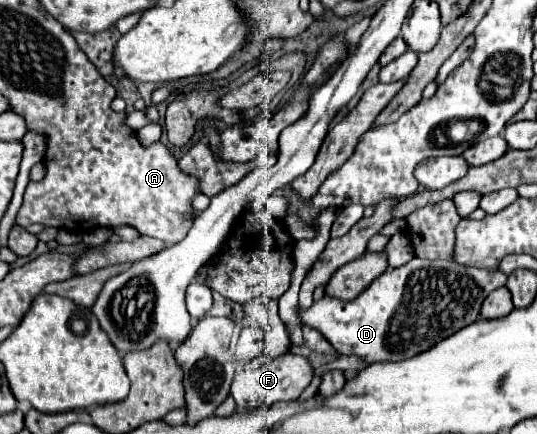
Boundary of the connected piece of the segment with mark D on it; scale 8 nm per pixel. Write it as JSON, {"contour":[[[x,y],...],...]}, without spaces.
{"contour":[[[413,257],[409,263],[387,269],[383,275],[379,275],[357,299],[353,301],[339,301],[323,295],[323,299],[315,301],[311,307],[303,309],[297,307],[301,323],[317,329],[323,333],[323,337],[335,347],[341,355],[359,355],[367,363],[377,361],[399,361],[413,357],[421,351],[427,351],[441,339],[449,337],[451,333],[463,329],[465,325],[477,321],[479,309],[483,299],[497,287],[503,287],[507,281],[507,275],[497,269],[479,269],[479,267],[467,267],[455,261],[427,261]]]}

